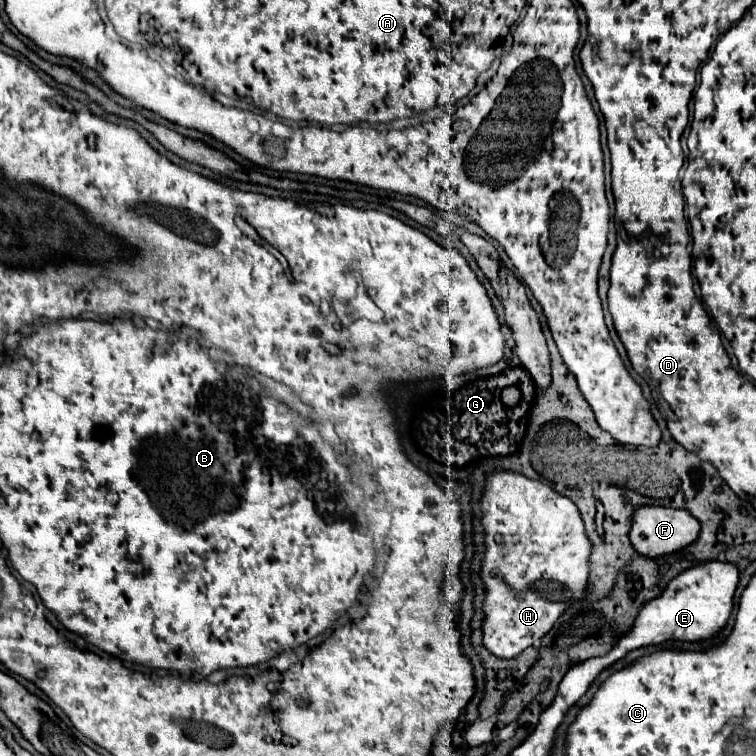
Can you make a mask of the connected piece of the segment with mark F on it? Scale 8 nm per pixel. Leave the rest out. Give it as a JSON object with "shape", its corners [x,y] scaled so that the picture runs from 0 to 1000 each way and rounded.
{"shape":[[[849,669],[839,677],[833,717],[844,733],[854,738],[870,738],[913,722],[923,712],[923,704],[926,704],[926,693],[910,675],[892,675],[878,669]]]}

